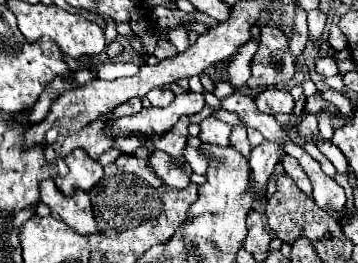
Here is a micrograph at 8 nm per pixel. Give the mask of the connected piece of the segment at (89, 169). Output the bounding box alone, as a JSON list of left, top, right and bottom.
[56,150,102,196]

